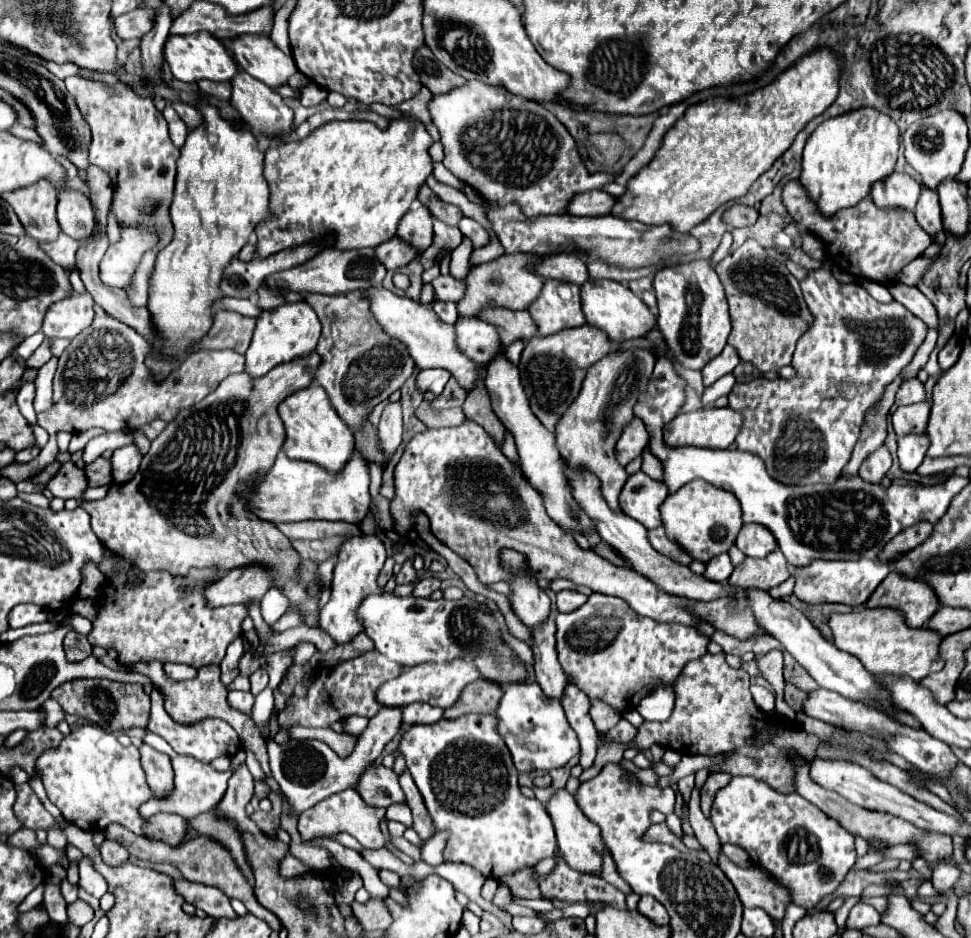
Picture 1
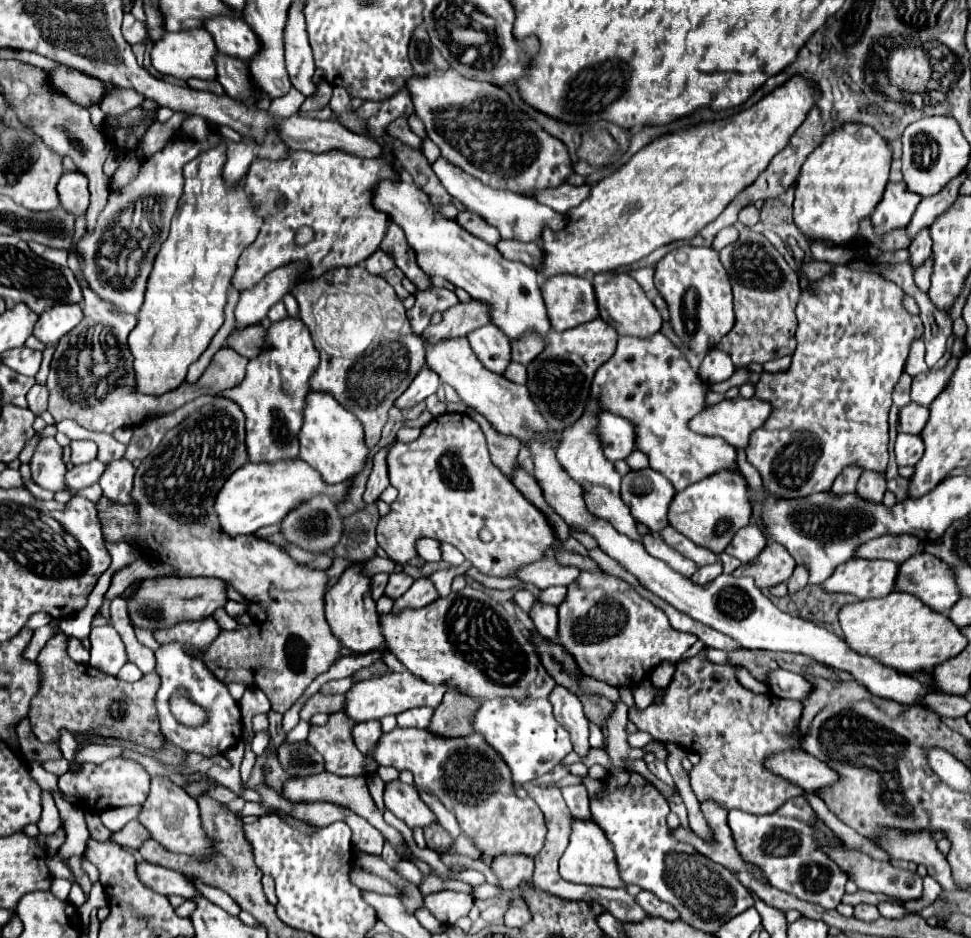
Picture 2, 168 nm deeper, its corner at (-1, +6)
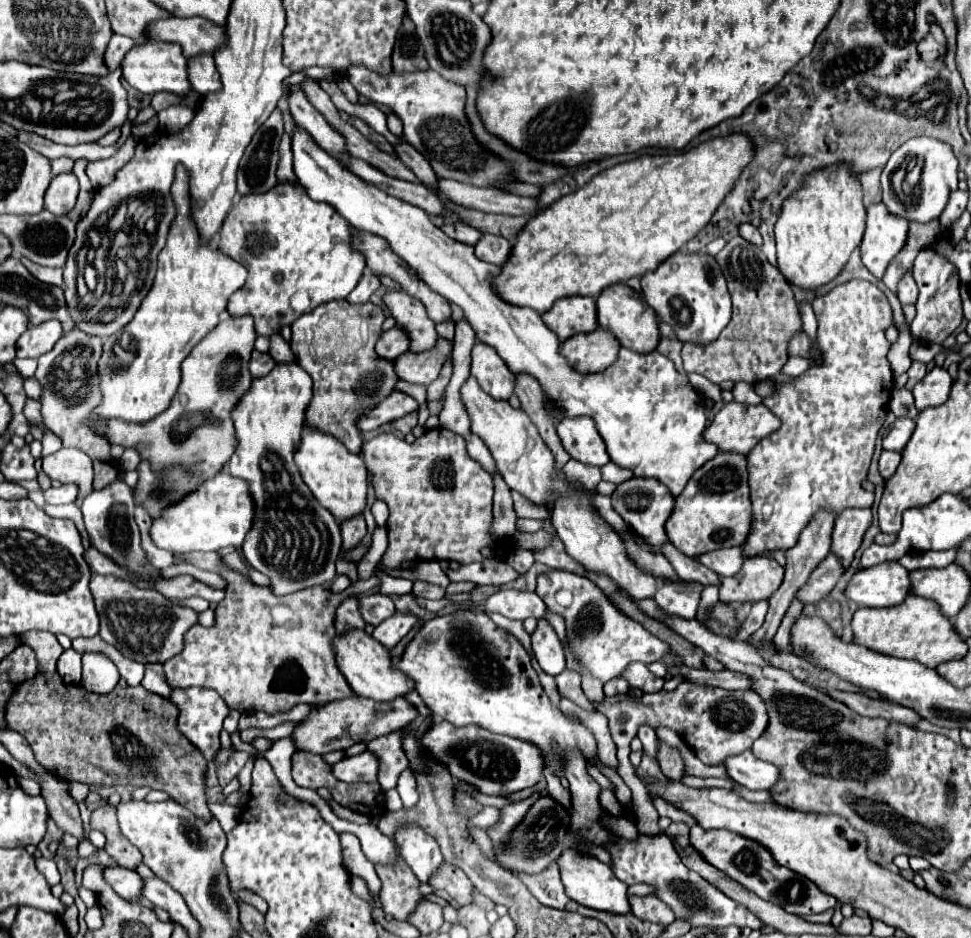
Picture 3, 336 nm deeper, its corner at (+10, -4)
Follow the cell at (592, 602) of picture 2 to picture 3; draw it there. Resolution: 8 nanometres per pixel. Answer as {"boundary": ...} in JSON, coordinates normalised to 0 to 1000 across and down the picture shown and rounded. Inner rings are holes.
{"boundary":[[[566,609],[554,615],[552,632],[560,639],[564,649],[577,656],[583,664],[583,683],[589,690],[595,707],[606,713],[614,724],[626,728],[653,705],[671,707],[682,703],[690,690],[671,675],[667,675],[657,662],[643,656],[608,617],[585,609]]]}

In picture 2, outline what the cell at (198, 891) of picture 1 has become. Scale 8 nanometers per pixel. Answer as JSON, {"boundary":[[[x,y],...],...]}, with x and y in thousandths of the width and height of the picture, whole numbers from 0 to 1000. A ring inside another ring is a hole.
{"boundary":[[[145,918],[141,920],[141,933],[149,946],[156,946],[160,952],[166,952],[166,954],[180,952],[180,954],[186,954],[188,958],[197,958],[205,954],[205,950],[186,931],[170,926],[166,922]]]}

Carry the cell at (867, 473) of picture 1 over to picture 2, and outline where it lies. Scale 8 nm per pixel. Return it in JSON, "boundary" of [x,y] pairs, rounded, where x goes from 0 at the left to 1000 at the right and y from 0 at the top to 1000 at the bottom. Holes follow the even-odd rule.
{"boundary":[[[893,502],[885,509],[885,515],[883,515],[883,523],[887,528],[887,532],[893,532],[893,534],[901,534],[901,536],[907,536],[909,534],[909,528],[911,528],[911,506],[905,506],[905,504],[899,504],[899,502]]]}

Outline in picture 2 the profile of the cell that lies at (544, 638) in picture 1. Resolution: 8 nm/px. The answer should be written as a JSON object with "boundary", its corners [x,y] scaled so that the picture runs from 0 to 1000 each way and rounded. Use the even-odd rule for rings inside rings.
{"boundary":[[[578,730],[570,735],[570,739],[565,741],[565,747],[570,752],[572,767],[588,781],[590,801],[596,807],[602,807],[609,796],[607,796],[607,769],[600,760],[598,747]]]}

